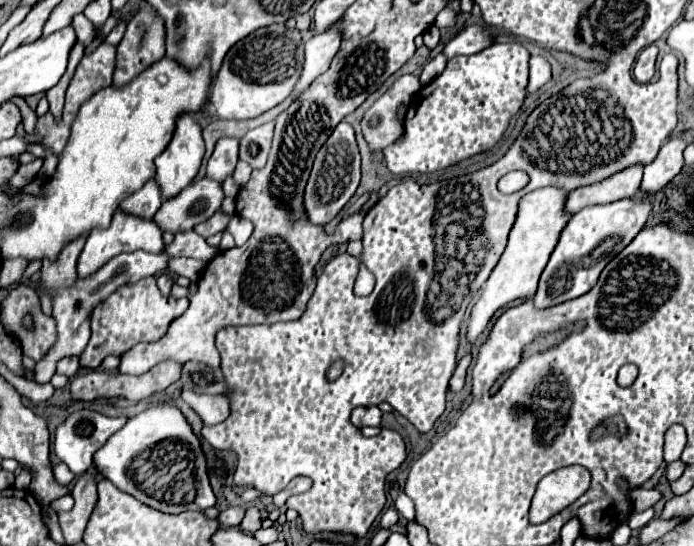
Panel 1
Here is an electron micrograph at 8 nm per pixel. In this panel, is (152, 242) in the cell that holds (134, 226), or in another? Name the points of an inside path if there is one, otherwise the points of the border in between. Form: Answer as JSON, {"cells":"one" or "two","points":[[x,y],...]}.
{"cells":"one","points":[[138,235]]}

